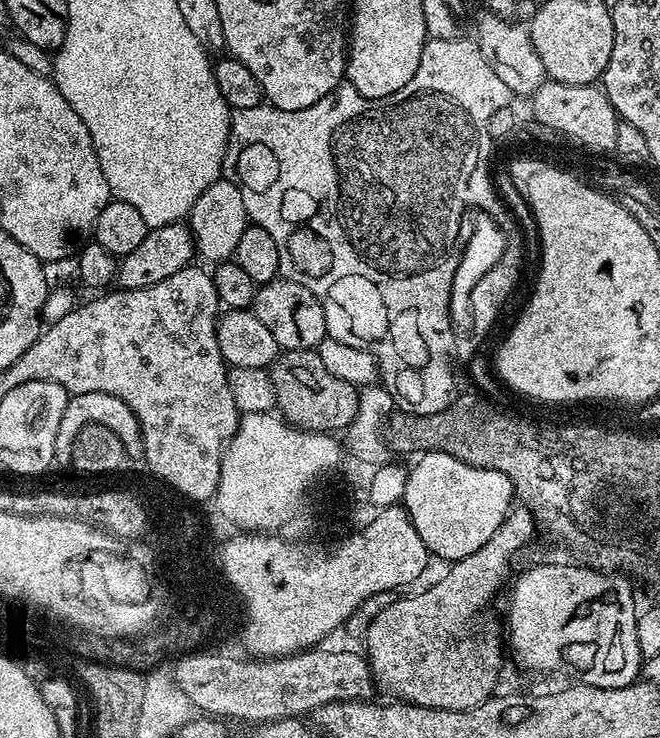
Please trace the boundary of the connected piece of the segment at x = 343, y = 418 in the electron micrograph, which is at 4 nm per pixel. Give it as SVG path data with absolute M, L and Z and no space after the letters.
M288 350L277 356L270 369L274 394L276 395L276 408L293 428L304 429L305 432L336 434L339 428L347 429L355 418L358 410L360 393L358 388L350 382L339 381L322 366L322 360L316 350Z

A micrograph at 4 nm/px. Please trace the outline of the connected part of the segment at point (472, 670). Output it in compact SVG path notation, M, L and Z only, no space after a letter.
M516 506L509 511L508 516L502 522L502 526L498 526L498 530L494 530L494 534L490 534L490 542L486 542L486 546L478 546L478 550L474 550L474 554L470 554L466 558L455 561L451 565L452 568L445 574L441 580L433 582L429 588L424 588L421 592L416 592L413 596L404 596L408 594L400 594L392 600L372 621L368 624L368 633L364 636L364 644L368 647L366 651L366 659L368 666L372 672L373 681L377 685L380 684L388 692L393 692L393 697L399 698L401 701L409 704L417 704L423 708L437 708L438 710L450 710L451 712L461 712L462 710L470 710L474 706L482 706L482 702L486 702L497 691L496 683L500 680L500 667L504 664L504 656L500 653L500 644L502 648L502 636L495 632L488 624L480 621L480 612L484 612L492 604L492 599L500 592L500 587L509 583L512 572L512 559L527 546L532 540L532 528L534 529L534 521L532 512L529 508Z

